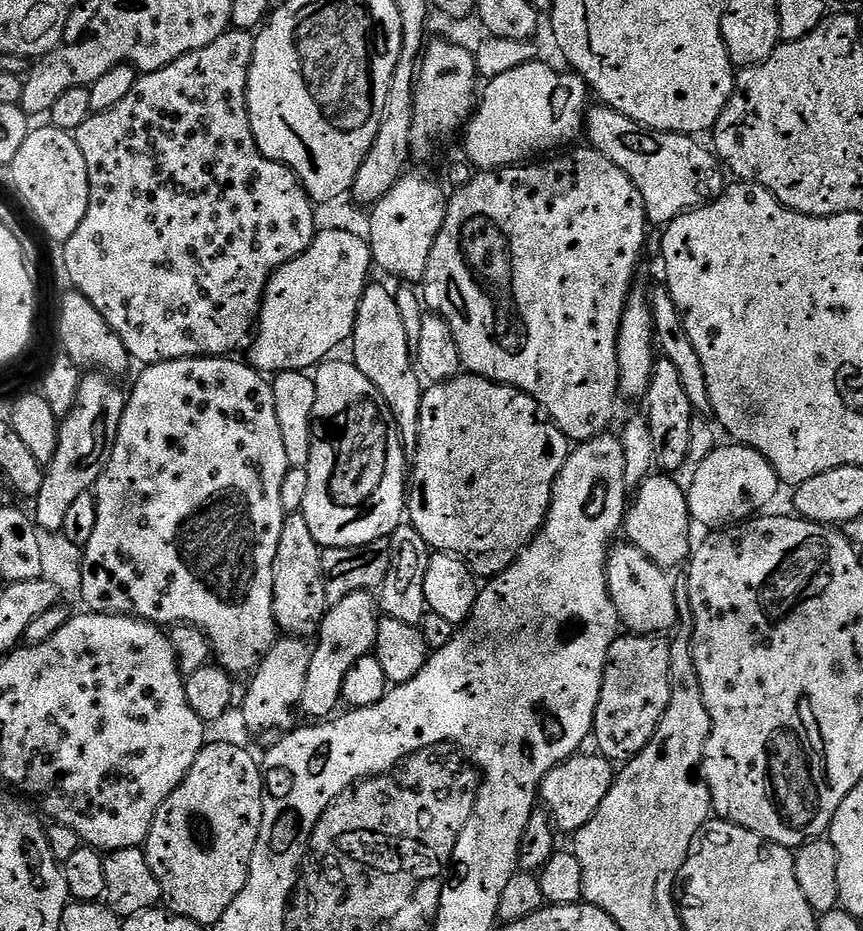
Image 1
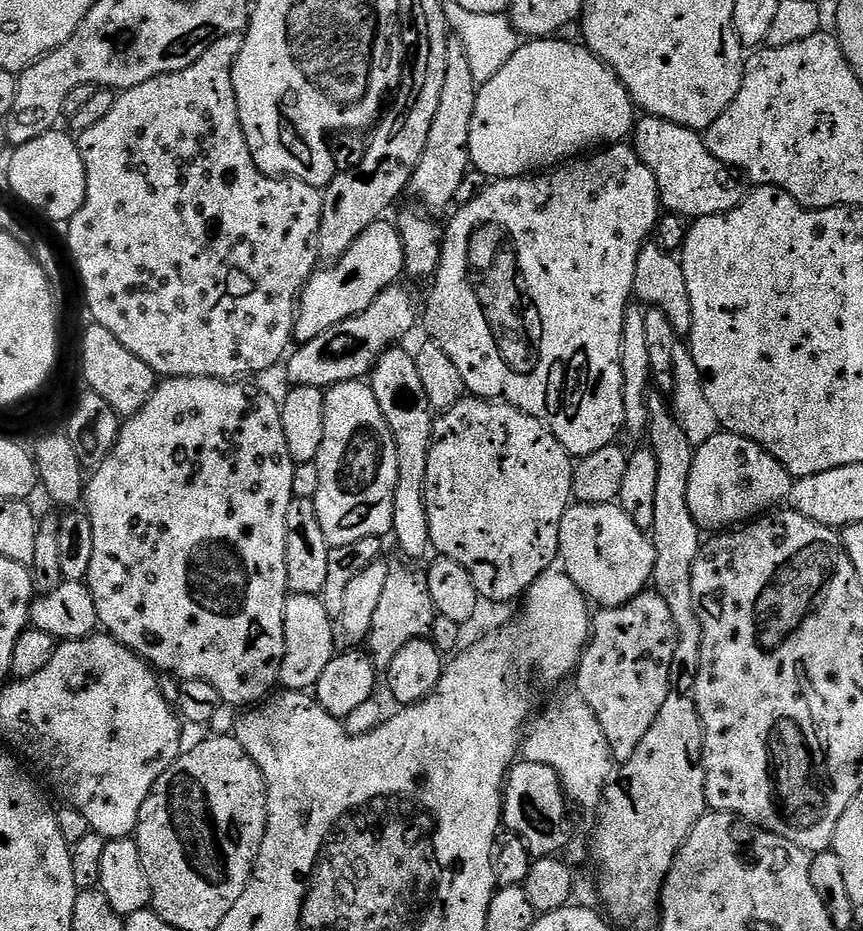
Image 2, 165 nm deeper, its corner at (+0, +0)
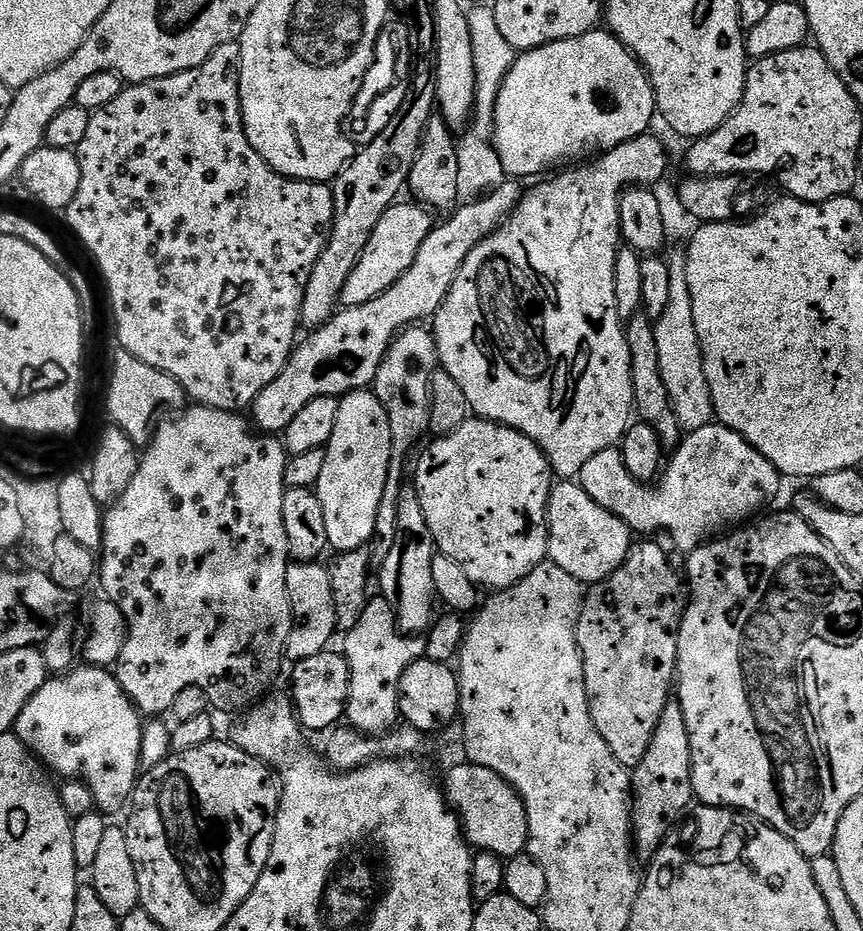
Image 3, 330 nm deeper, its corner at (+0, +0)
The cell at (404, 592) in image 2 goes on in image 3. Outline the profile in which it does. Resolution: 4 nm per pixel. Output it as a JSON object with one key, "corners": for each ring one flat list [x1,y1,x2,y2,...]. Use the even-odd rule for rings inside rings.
{"corners":[[383,598,369,599,362,610,362,618,354,622,354,630,350,630,343,639,342,655,346,658,352,679,346,709,347,723,370,736,387,734,397,727,401,719,398,694,402,674,406,674,414,662,425,659,426,639,420,634,401,632,396,625,396,611]]}

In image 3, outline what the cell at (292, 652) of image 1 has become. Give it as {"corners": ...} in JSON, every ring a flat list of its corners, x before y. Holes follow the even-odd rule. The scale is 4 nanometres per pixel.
{"corners":[[292,562,289,563,288,573,286,574,286,590,290,598,292,607,292,629,290,638,284,647,285,657,289,661,295,662,314,658,314,654,325,651,332,640,332,635,337,635,336,611,334,610,334,590,330,586,330,574,327,567,320,562]]}

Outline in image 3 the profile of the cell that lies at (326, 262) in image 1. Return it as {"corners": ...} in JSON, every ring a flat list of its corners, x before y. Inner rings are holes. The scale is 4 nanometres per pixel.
{"corners":[[397,202,382,214,378,226,374,226,374,234,370,234,370,242,366,250,362,250,362,258,358,258,358,266,350,270,350,278,346,278,346,286,340,295,340,304,344,308,362,306,378,294,390,290,406,270,414,263,414,254,418,254,418,246,426,242,434,227,433,213,419,203,403,204]]}

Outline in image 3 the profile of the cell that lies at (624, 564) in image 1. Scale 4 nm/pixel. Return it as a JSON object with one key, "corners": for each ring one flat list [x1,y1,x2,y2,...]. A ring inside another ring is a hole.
{"corners":[[576,482,553,483,552,493,548,499,548,560,551,563,562,566,566,574,578,578,585,586,597,584,605,580,610,574,614,574,624,564,625,558,634,547,634,532,628,528,621,517,616,516,610,510,606,510,586,490]]}

